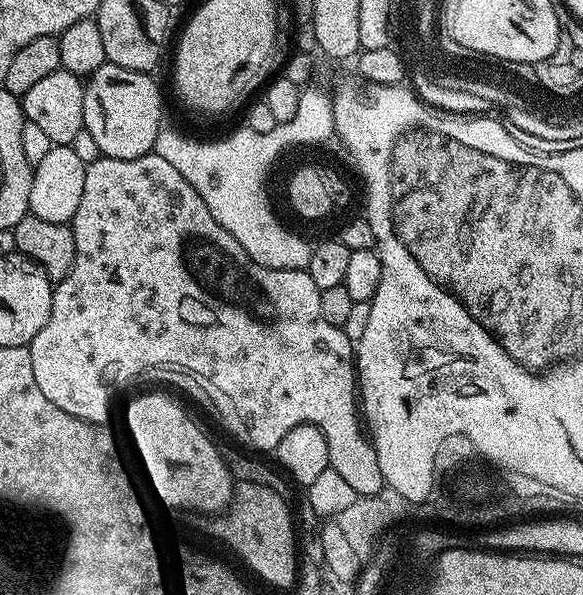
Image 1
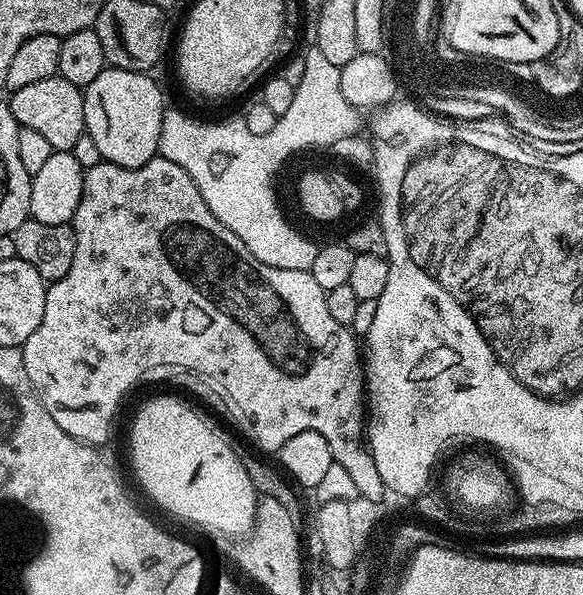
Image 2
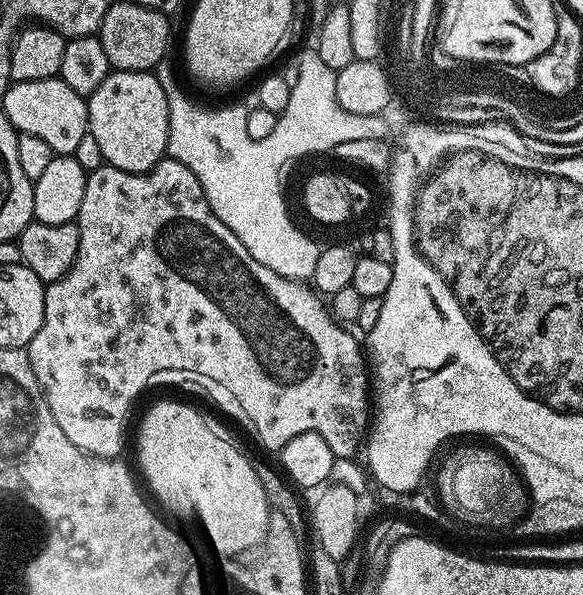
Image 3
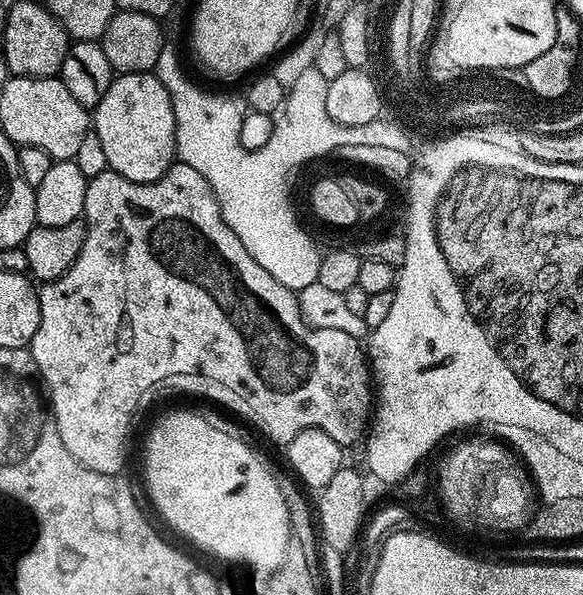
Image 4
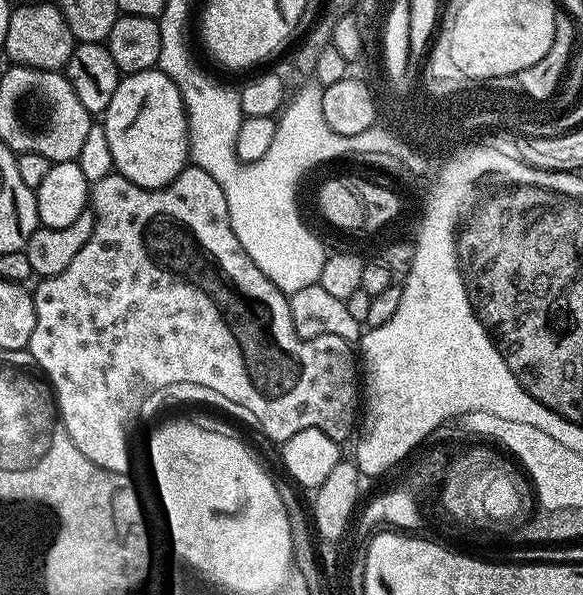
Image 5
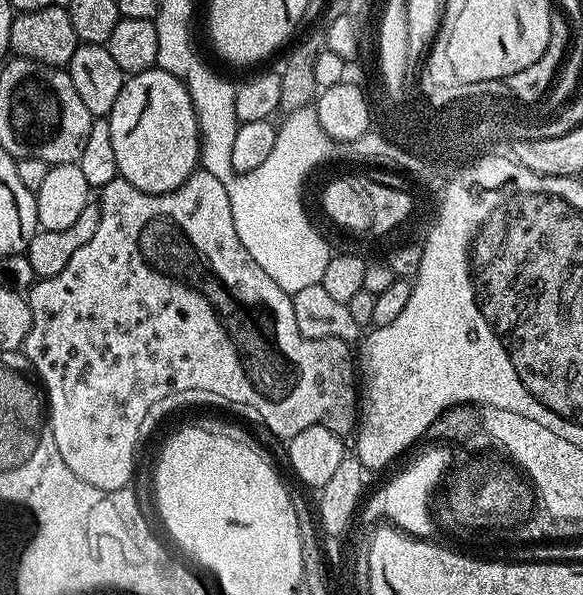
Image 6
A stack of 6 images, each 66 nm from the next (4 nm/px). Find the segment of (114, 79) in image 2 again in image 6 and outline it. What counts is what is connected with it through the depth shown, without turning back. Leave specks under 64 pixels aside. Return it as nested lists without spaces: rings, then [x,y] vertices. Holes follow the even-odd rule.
[[[161,68],[133,72],[125,79],[106,117],[118,162],[119,179],[150,194],[162,194],[182,186],[200,164],[200,127],[194,102],[186,86]]]

